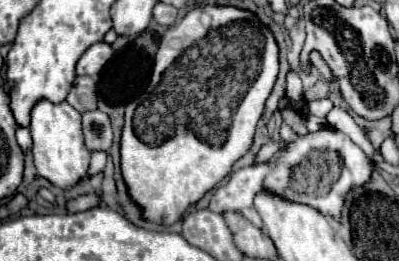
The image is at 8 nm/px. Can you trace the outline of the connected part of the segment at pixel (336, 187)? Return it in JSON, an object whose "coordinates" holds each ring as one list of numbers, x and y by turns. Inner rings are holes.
{"coordinates":[[282,124,280,138,286,146,280,150,280,156,276,160,268,160,266,164,234,172,232,178,212,194,208,208,218,214,226,210,236,210,242,216,246,216,254,226,262,228,262,220,254,208,254,196,260,190,266,190,284,200,308,204,320,210,324,216,340,220,346,194,370,180,374,162,344,132,334,130,332,126,324,126,318,132,308,132,300,136,288,124],[328,146,338,146,338,148,328,148]]}

